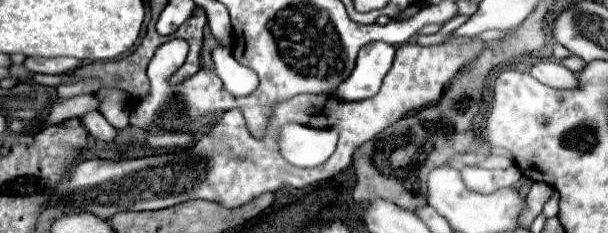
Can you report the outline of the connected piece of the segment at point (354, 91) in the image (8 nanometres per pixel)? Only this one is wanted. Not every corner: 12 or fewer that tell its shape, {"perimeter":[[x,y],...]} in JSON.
{"perimeter":[[364,45],[352,75],[328,91],[344,101],[374,97],[392,67],[394,45]]}

